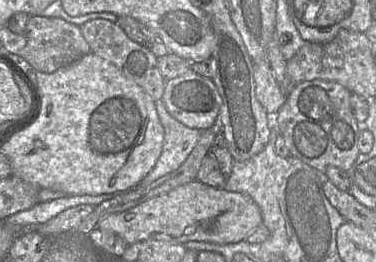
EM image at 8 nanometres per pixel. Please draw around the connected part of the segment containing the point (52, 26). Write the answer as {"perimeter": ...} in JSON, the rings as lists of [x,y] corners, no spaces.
{"perimeter":[[[31,16],[25,27],[24,34],[27,44],[22,50],[22,56],[36,71],[53,73],[68,66],[91,52],[84,39],[80,26],[67,22],[62,18]]]}

